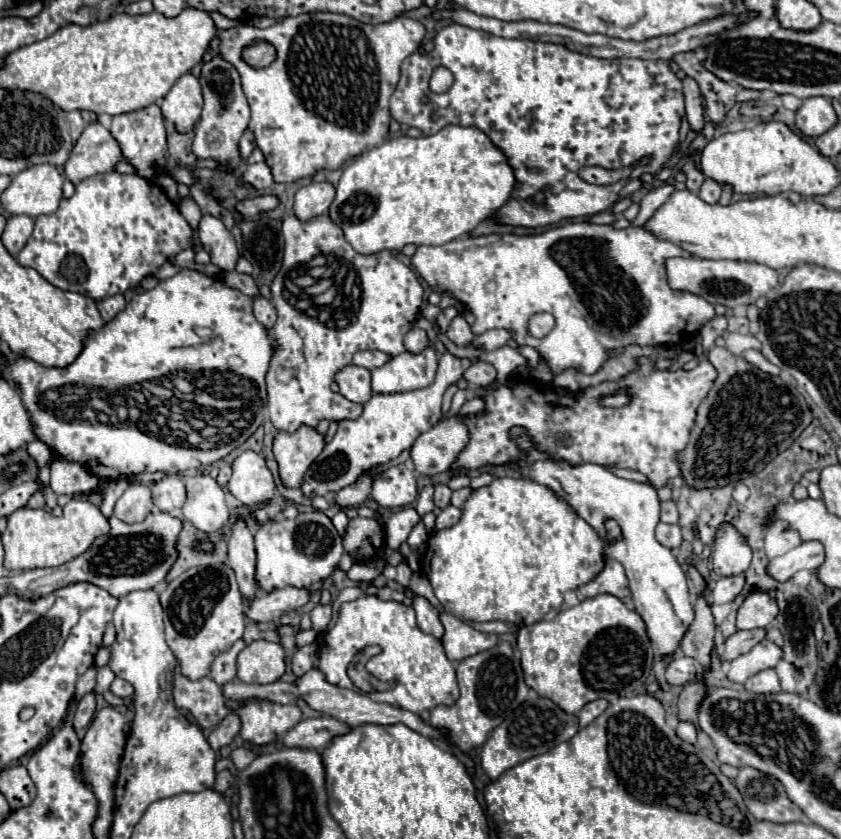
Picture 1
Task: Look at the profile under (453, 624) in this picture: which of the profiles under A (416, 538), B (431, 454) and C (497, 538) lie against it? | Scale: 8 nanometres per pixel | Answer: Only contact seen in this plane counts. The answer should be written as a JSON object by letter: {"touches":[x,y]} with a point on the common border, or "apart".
{"A":"apart","B":"apart","C":{"touches":[457,616]}}

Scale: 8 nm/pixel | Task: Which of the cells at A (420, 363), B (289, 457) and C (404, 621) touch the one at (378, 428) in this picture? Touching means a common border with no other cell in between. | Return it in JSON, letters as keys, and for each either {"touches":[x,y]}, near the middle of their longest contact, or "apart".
{"A":{"touches":[414,389]},"B":{"touches":[311,465]},"C":"apart"}

